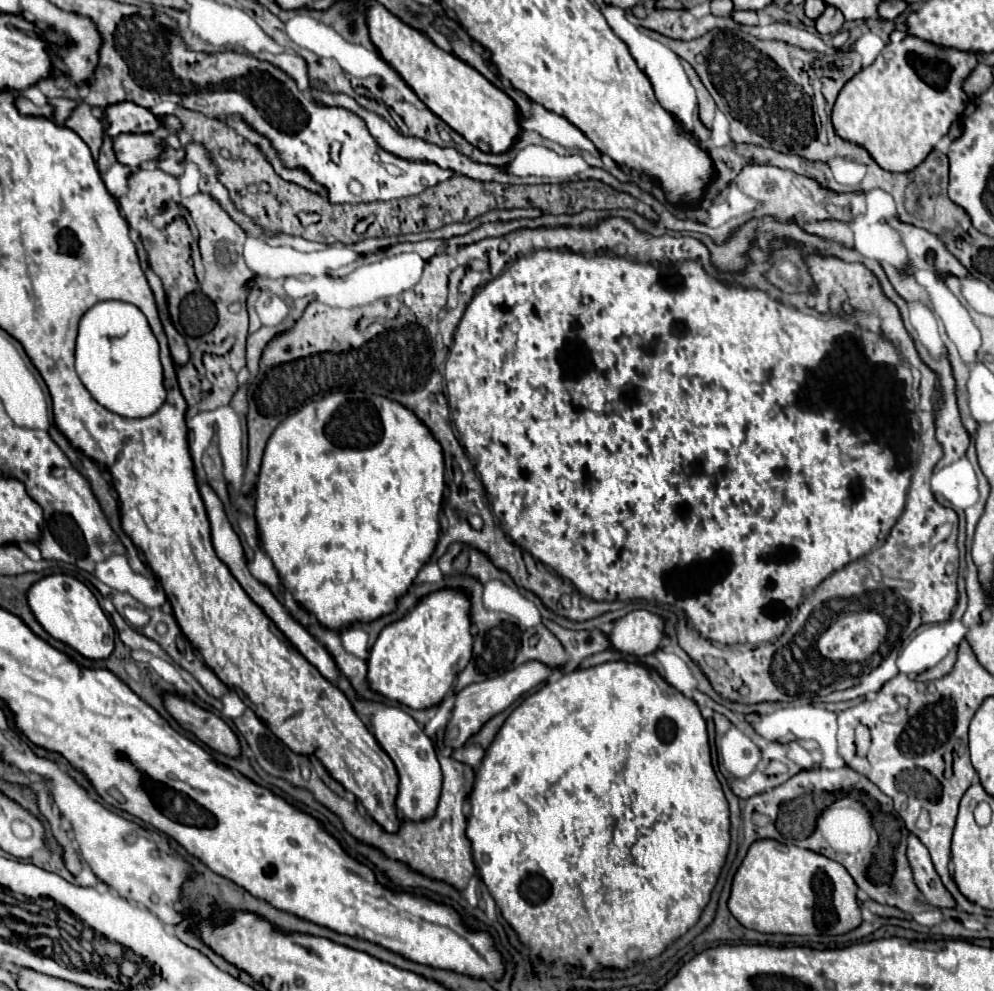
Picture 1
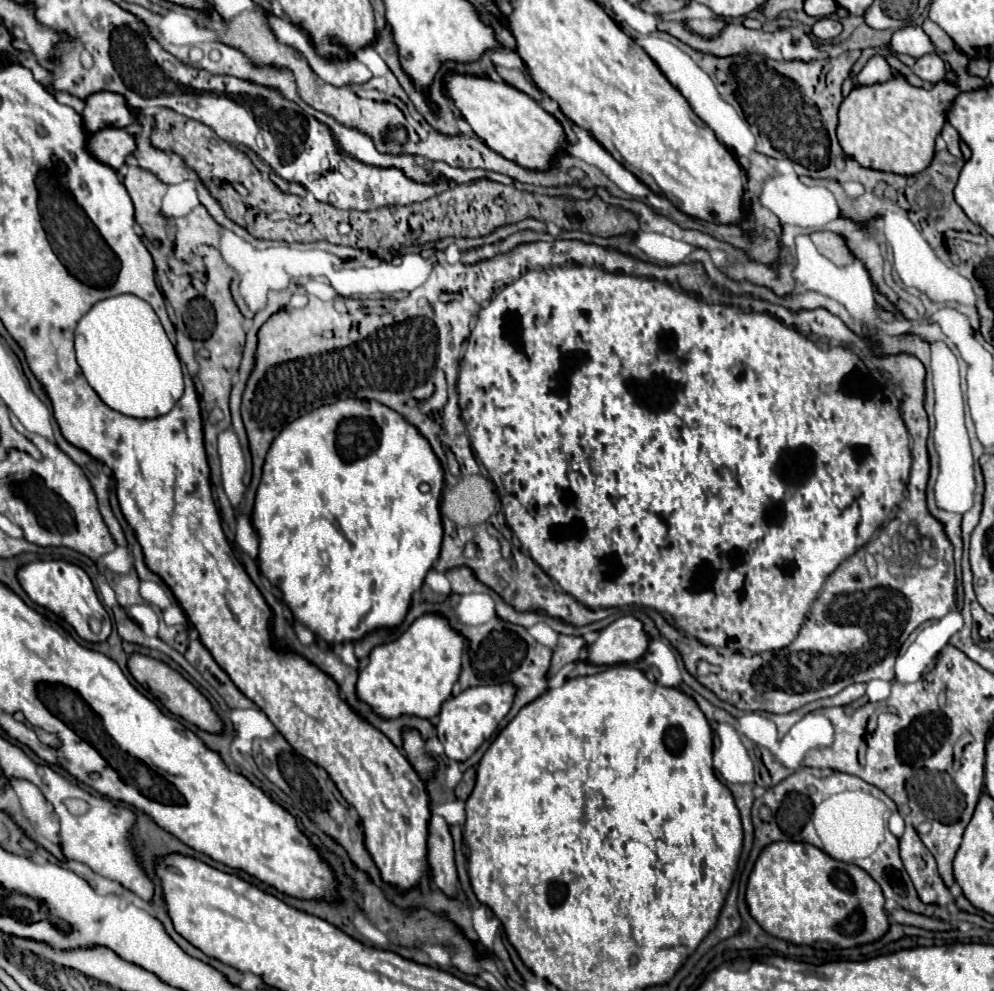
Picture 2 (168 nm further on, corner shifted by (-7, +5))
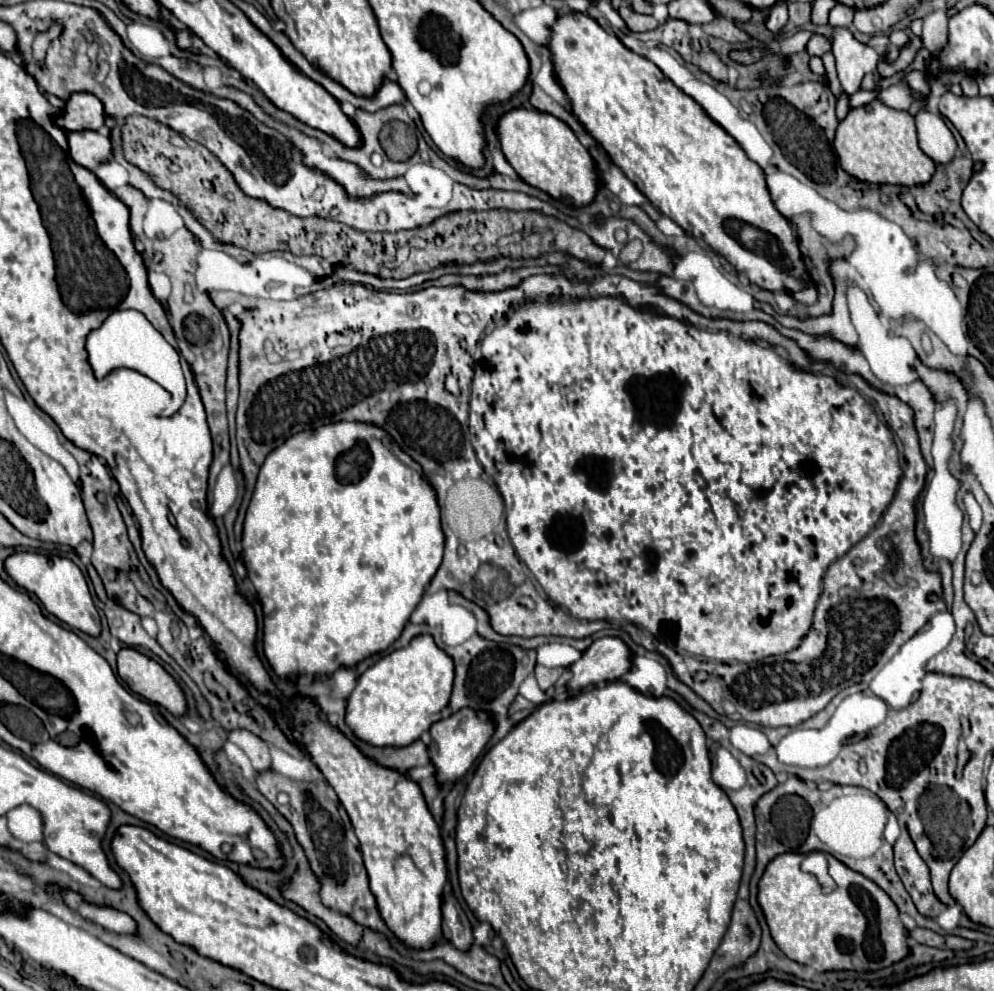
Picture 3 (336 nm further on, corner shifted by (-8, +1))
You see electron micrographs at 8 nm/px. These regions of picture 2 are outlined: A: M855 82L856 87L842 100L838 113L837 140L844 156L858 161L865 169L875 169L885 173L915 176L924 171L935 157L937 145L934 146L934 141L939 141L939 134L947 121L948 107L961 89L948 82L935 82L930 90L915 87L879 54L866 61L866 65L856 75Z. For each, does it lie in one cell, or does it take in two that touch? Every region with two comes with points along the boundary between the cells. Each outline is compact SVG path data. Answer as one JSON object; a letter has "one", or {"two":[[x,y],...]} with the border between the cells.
{"A":{"two":[[897,72],[889,80],[883,82],[868,86],[856,85]]}}

